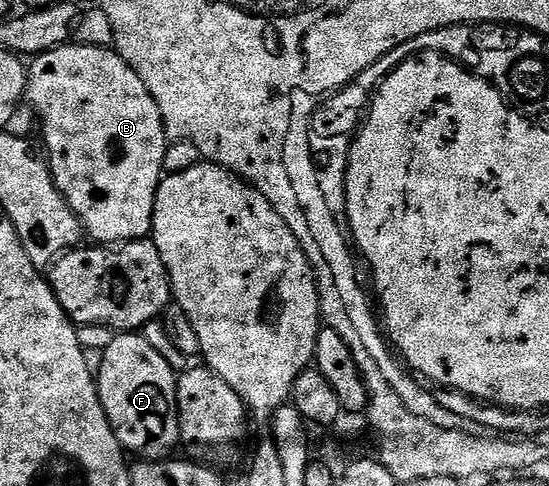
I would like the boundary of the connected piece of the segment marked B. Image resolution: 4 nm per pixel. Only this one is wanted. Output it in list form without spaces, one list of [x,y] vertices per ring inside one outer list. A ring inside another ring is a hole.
[[[74,42],[62,44],[60,48],[49,50],[45,54],[34,57],[30,61],[27,70],[26,99],[31,100],[33,107],[39,111],[39,120],[43,123],[43,140],[47,143],[46,159],[51,166],[51,177],[57,186],[59,193],[67,199],[67,205],[77,214],[79,221],[83,223],[83,231],[88,237],[92,236],[94,243],[99,246],[118,246],[127,243],[128,240],[141,240],[151,236],[151,223],[155,213],[155,199],[159,182],[163,179],[163,159],[168,146],[167,131],[161,118],[161,110],[157,110],[157,102],[153,102],[153,94],[145,90],[145,82],[137,78],[134,70],[119,57],[118,52],[111,48],[94,48],[93,46],[81,46]]]

